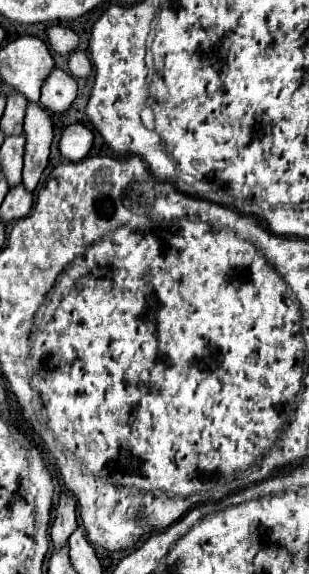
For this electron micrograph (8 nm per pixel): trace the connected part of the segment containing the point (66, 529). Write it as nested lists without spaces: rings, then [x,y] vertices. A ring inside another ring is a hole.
[[[61,492],[59,504],[55,508],[55,520],[51,526],[51,540],[53,546],[59,548],[67,544],[67,538],[77,528],[77,516],[75,516],[75,498],[69,492]]]

